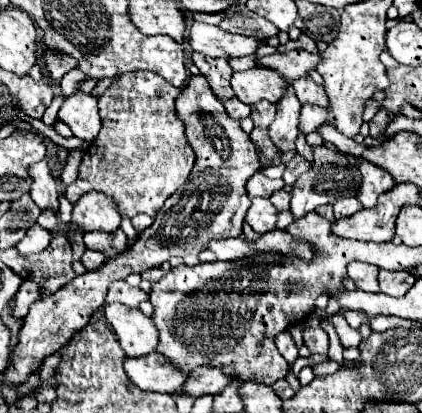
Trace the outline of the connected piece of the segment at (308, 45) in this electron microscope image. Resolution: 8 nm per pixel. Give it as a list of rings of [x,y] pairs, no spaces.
[[[301,35],[297,41],[287,41],[285,45],[277,47],[277,51],[293,51],[293,49],[303,49],[303,51],[309,51],[309,53],[319,53],[315,41],[309,35]]]

